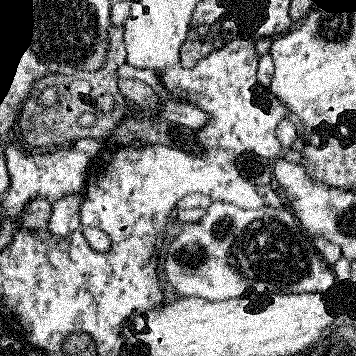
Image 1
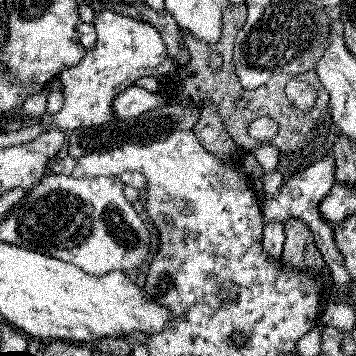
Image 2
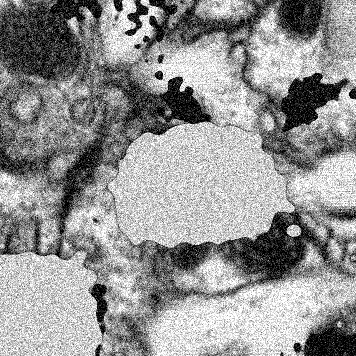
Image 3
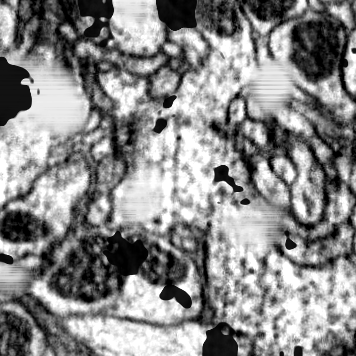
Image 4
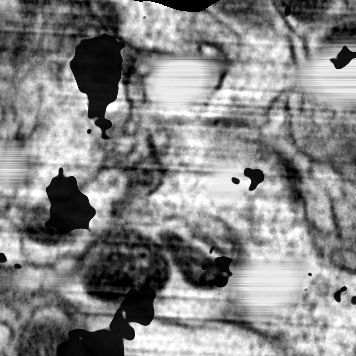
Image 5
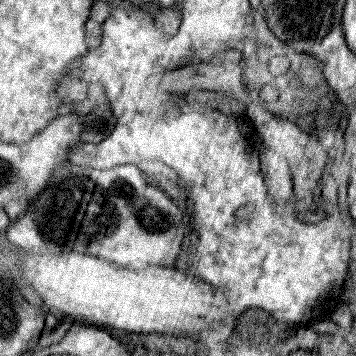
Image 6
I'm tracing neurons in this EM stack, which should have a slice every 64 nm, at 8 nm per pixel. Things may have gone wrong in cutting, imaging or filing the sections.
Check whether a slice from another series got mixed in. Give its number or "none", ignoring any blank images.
none

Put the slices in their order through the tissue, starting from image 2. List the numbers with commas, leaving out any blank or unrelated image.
2, 3, 1, 6, 5, 4

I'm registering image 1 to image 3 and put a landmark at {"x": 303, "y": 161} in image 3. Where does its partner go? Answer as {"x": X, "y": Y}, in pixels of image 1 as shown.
{"x": 322, "y": 176}

